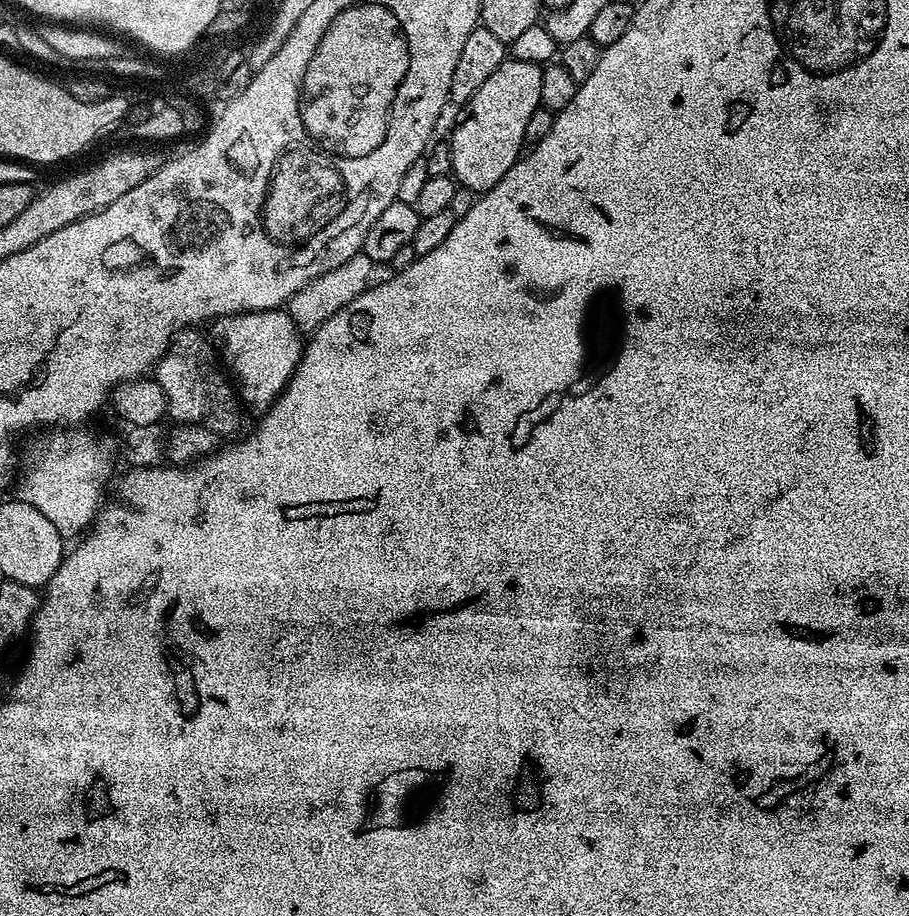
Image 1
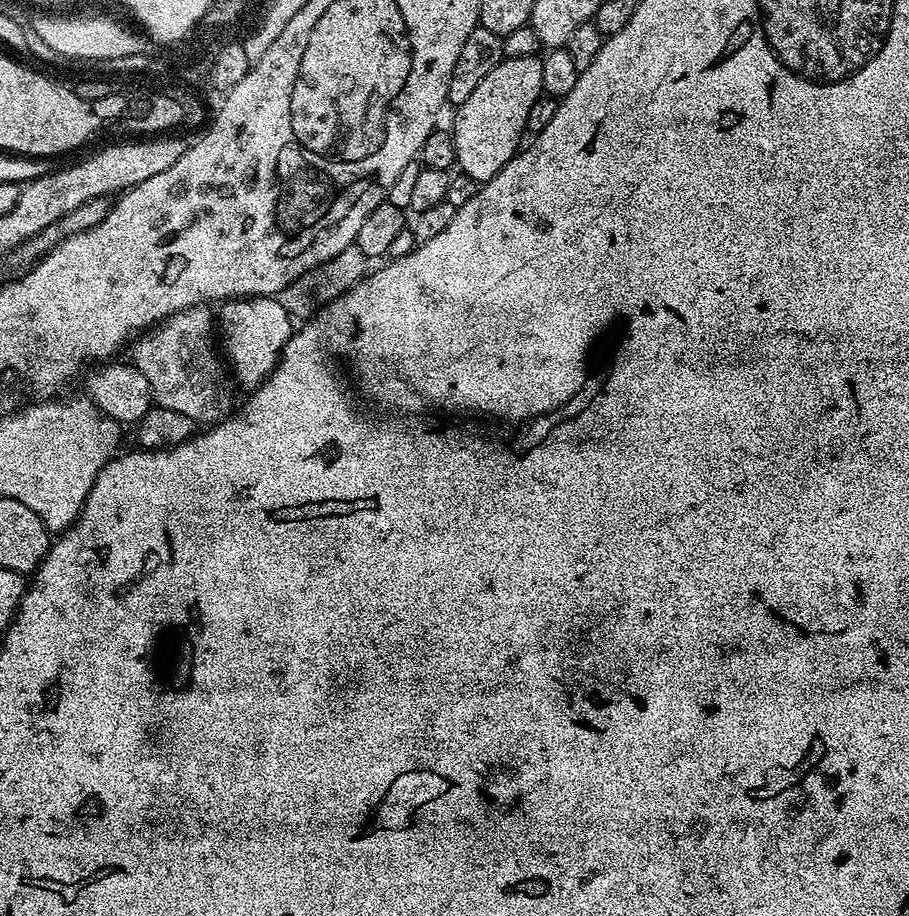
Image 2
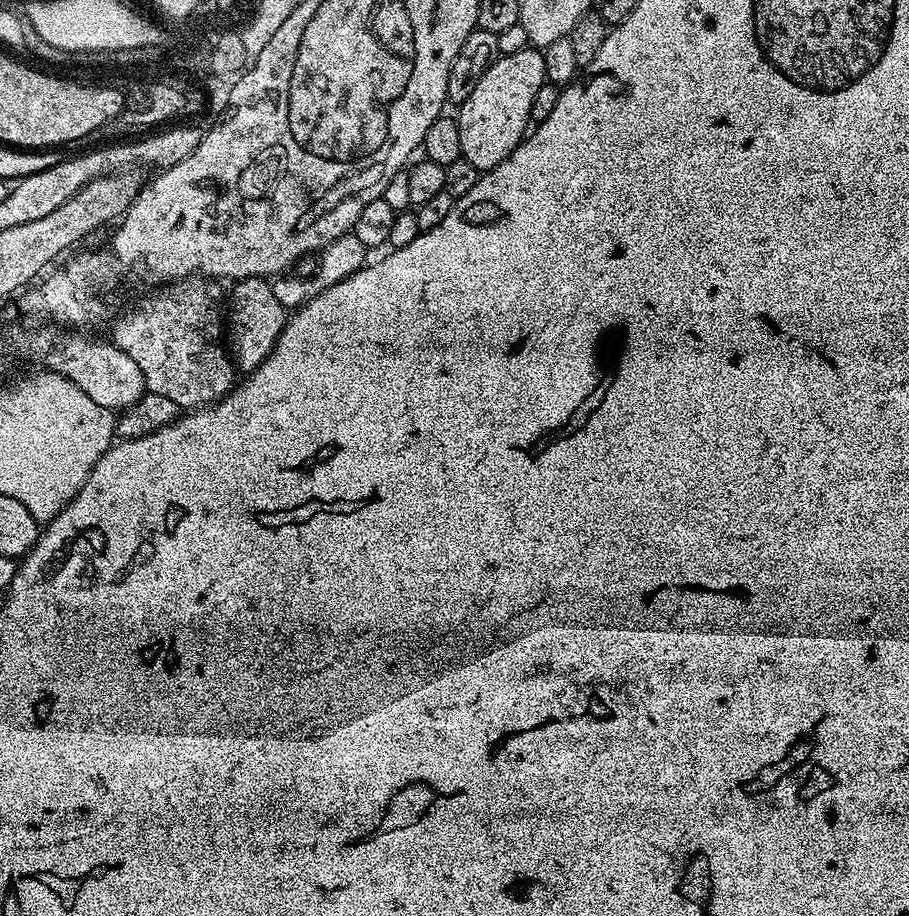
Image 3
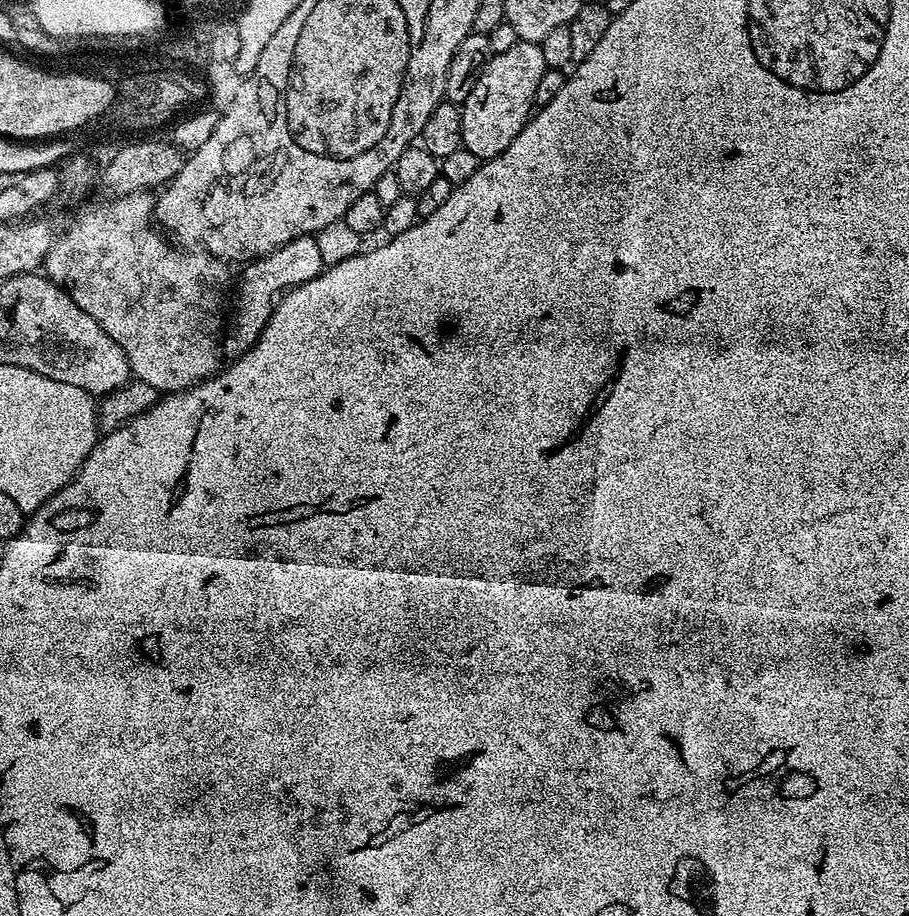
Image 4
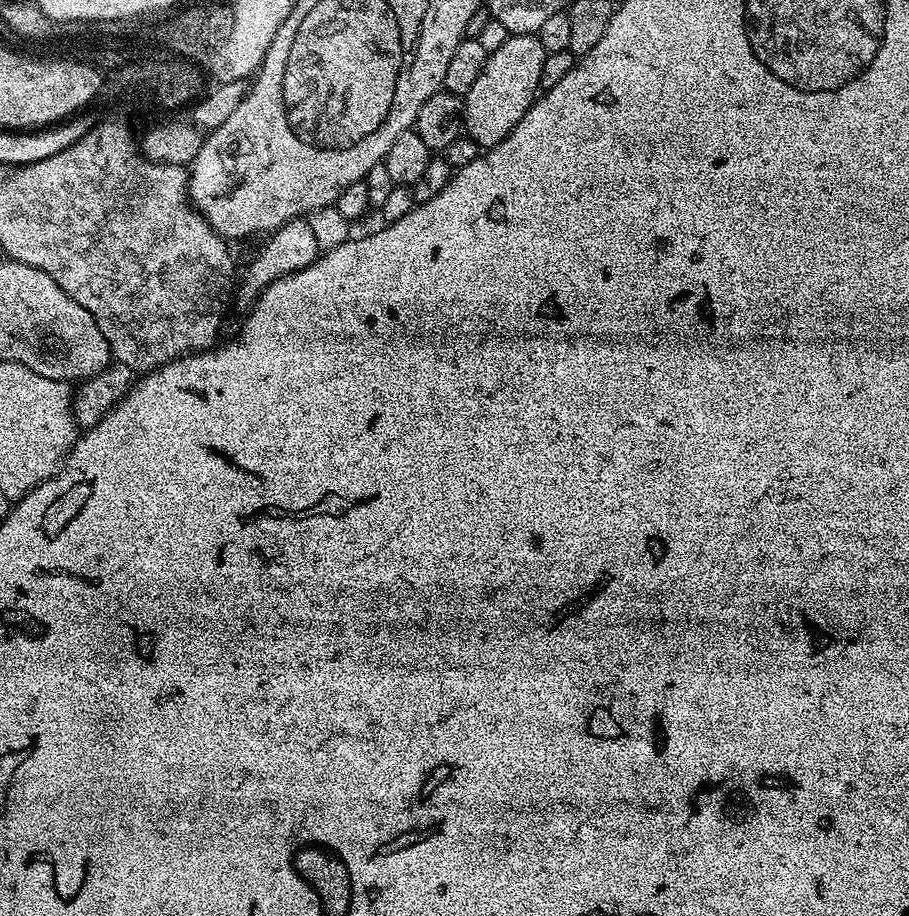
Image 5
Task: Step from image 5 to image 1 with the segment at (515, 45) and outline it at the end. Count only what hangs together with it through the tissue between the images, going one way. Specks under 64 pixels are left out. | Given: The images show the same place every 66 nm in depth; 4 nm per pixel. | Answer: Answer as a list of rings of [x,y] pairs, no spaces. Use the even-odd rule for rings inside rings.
[[[506,58],[502,66],[486,78],[478,94],[457,111],[460,113],[452,128],[450,147],[452,176],[460,188],[468,188],[475,194],[488,192],[502,182],[502,174],[520,159],[526,148],[526,121],[536,108],[541,107],[543,73],[543,67],[534,62]]]

